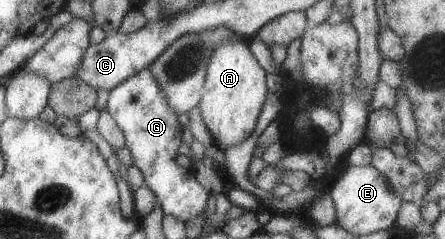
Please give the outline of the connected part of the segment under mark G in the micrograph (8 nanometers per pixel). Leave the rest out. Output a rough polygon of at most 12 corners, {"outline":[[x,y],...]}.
{"outline":[[150,67],[106,110],[163,213],[205,215],[211,192],[177,163],[179,114]]}

